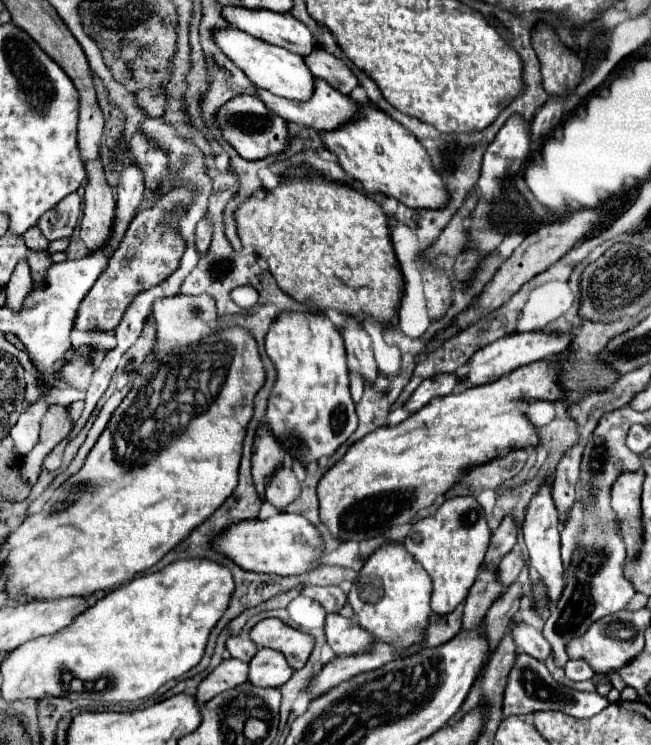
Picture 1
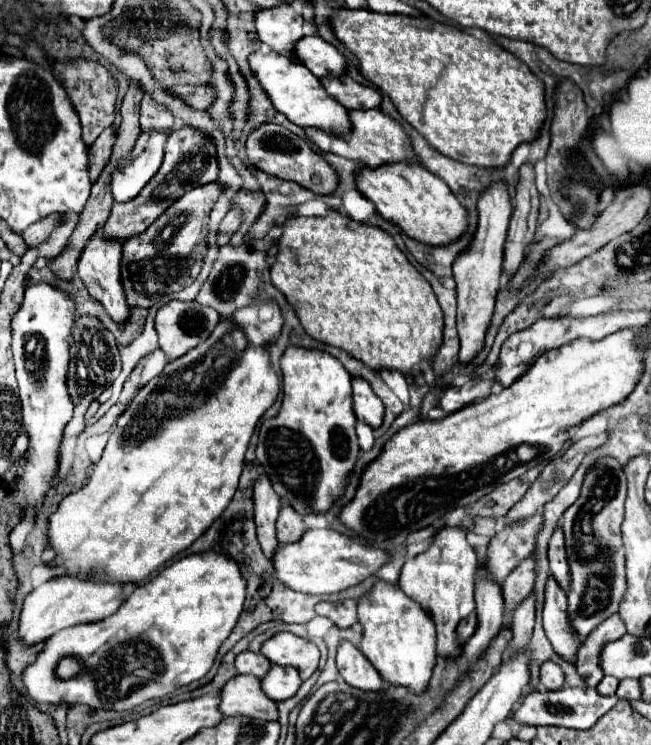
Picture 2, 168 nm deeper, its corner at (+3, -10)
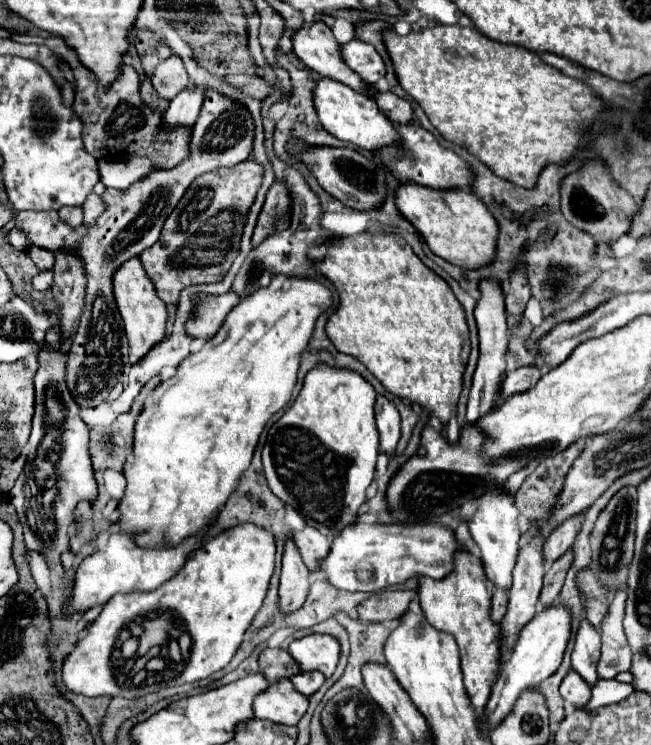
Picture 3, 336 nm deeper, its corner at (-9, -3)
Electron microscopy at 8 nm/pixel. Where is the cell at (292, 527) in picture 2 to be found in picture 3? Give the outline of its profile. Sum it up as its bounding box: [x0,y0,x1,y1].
[294,524,330,572]

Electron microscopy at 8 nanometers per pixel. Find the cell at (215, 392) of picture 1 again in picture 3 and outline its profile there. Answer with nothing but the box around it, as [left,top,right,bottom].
[116,274,332,548]

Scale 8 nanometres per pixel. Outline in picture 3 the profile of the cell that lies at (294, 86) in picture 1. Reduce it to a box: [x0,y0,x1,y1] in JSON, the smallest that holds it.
[312,76,400,152]

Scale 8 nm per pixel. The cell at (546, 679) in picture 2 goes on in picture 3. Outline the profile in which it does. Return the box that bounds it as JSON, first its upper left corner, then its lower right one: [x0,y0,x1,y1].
[560,670,588,706]

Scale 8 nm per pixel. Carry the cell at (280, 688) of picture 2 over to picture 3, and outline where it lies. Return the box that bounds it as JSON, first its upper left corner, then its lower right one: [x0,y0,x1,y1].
[290,672,326,696]

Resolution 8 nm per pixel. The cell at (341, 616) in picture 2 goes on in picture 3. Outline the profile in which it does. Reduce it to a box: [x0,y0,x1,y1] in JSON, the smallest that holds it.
[356,590,412,622]

